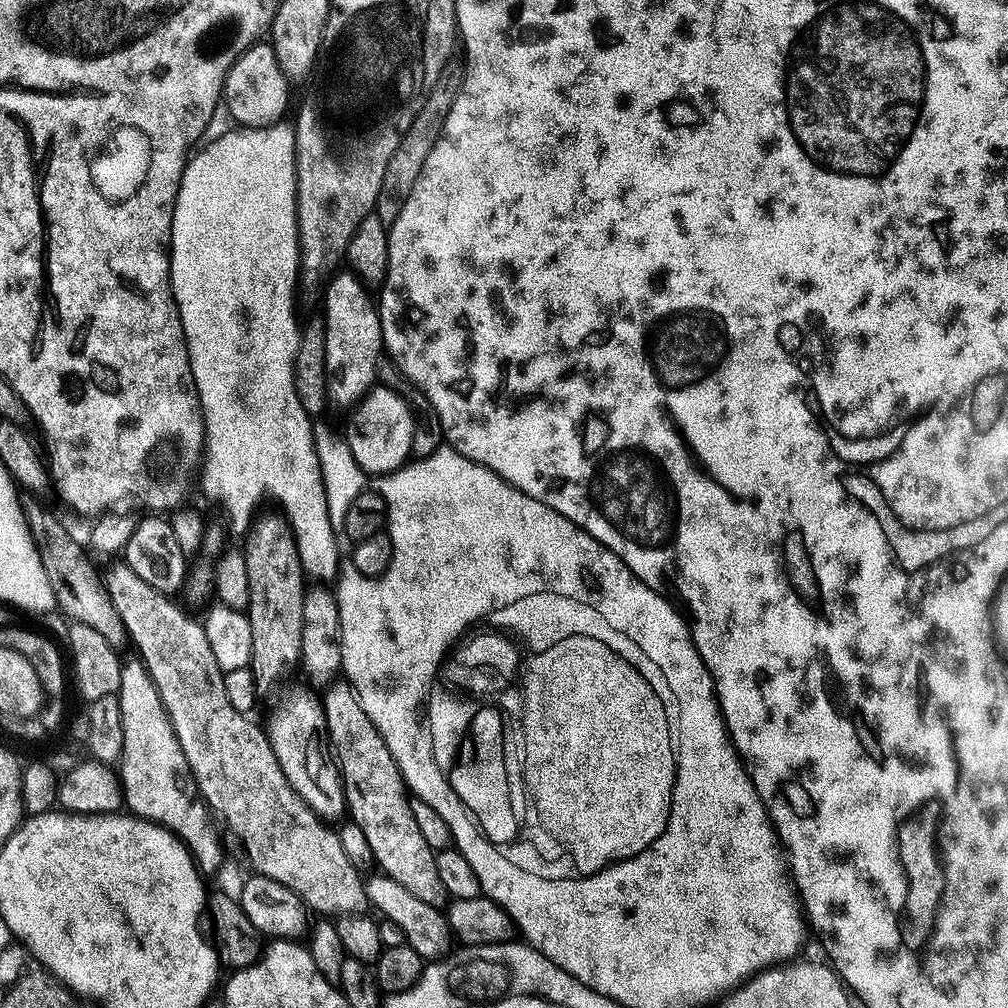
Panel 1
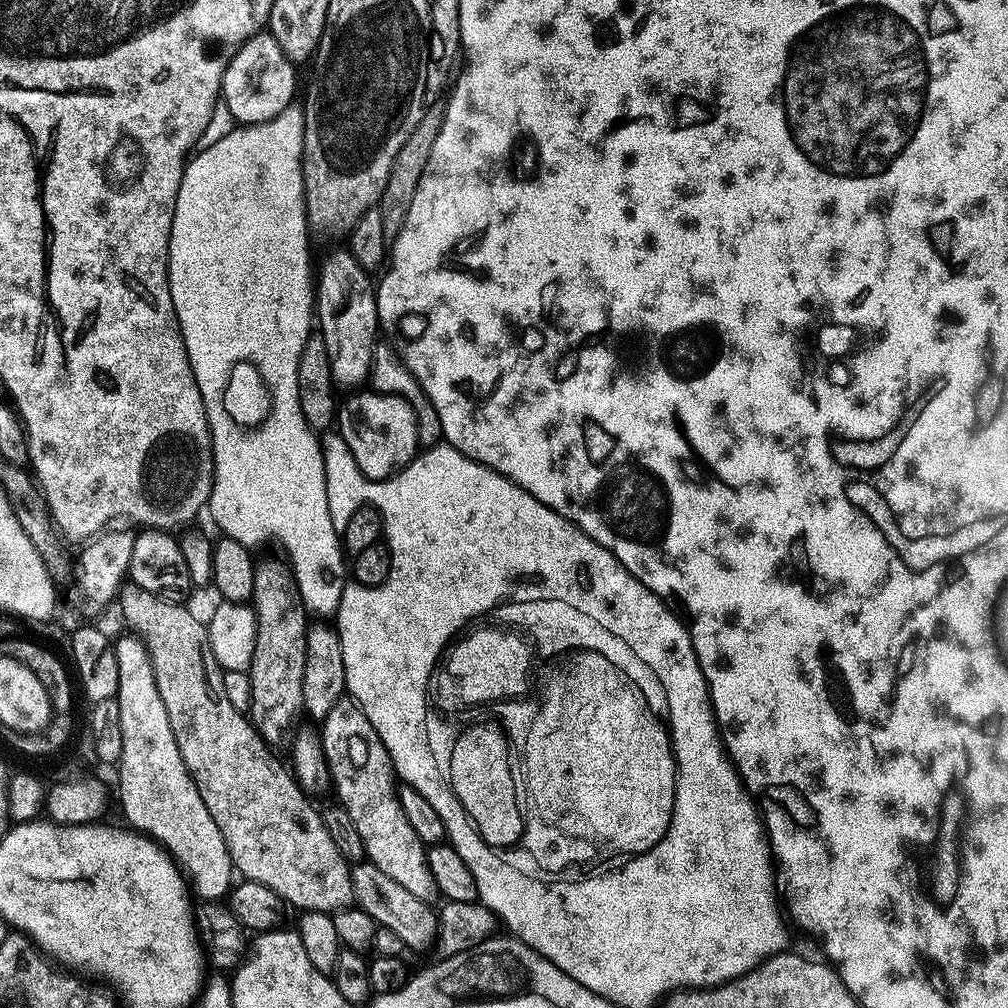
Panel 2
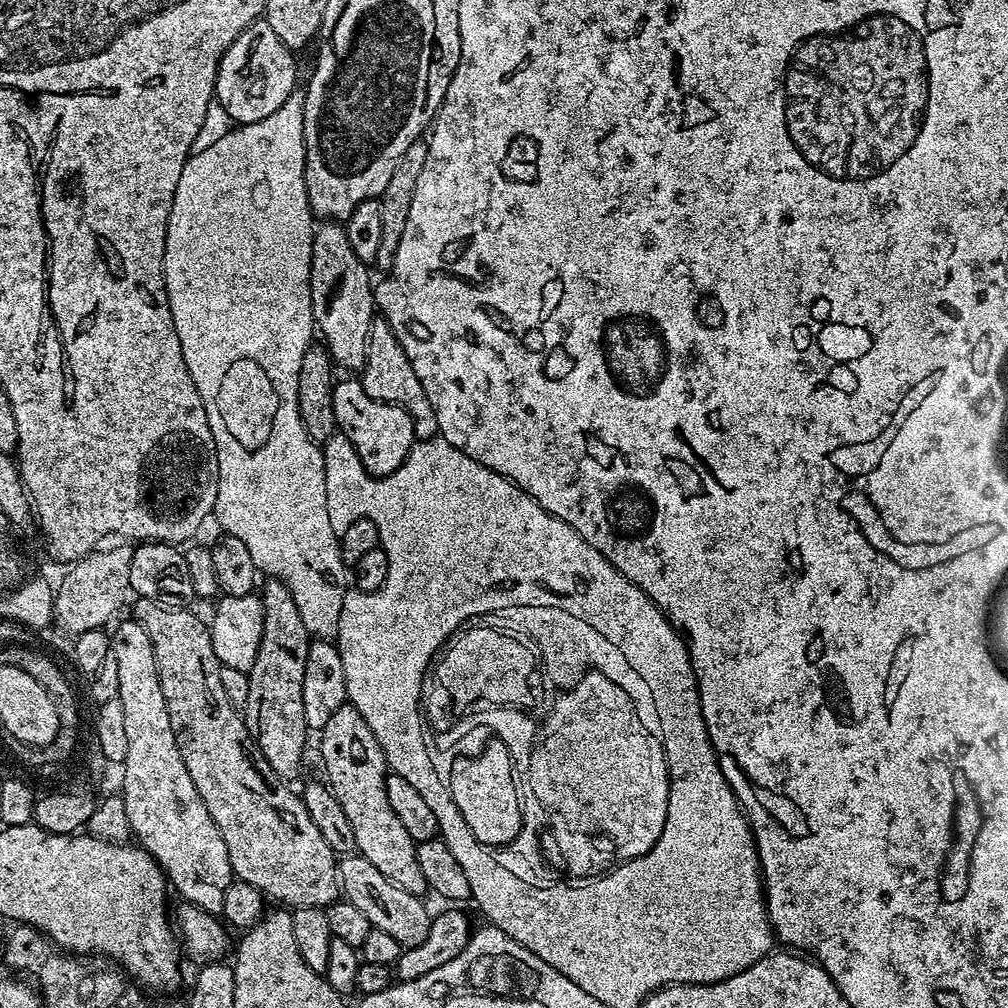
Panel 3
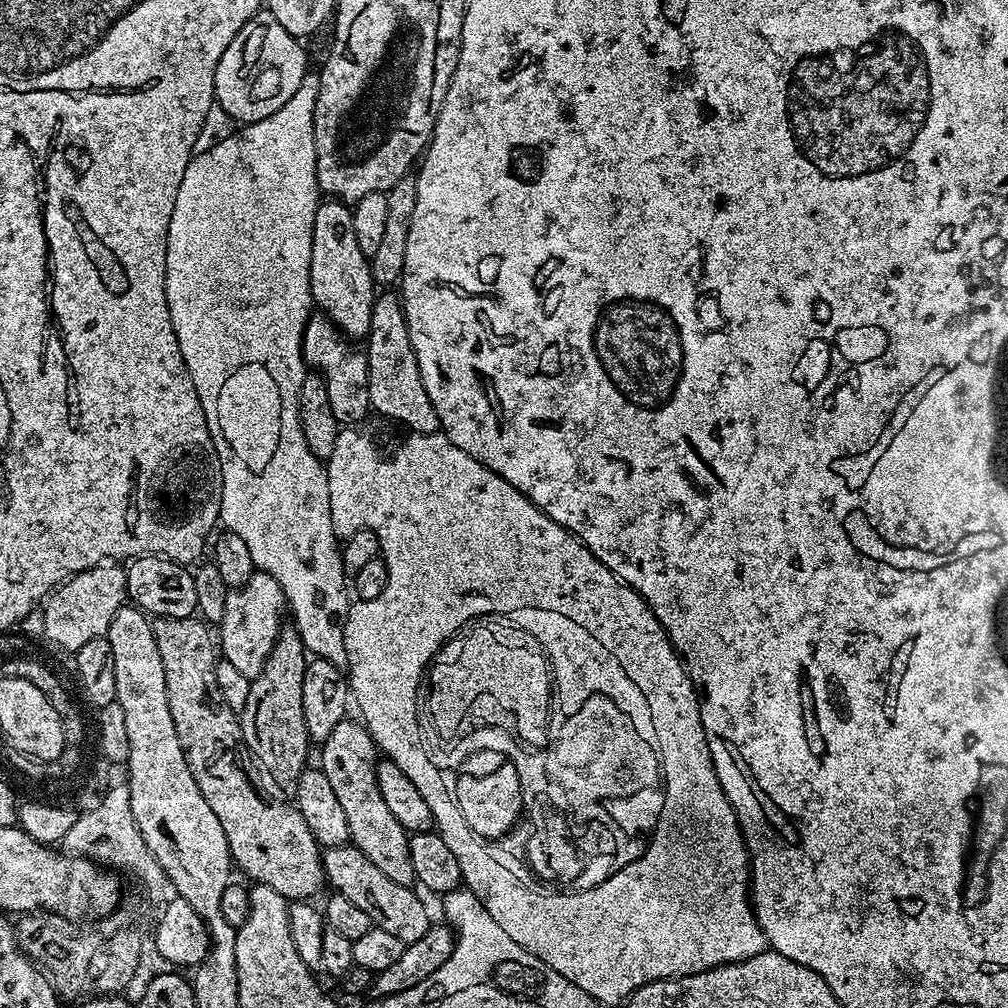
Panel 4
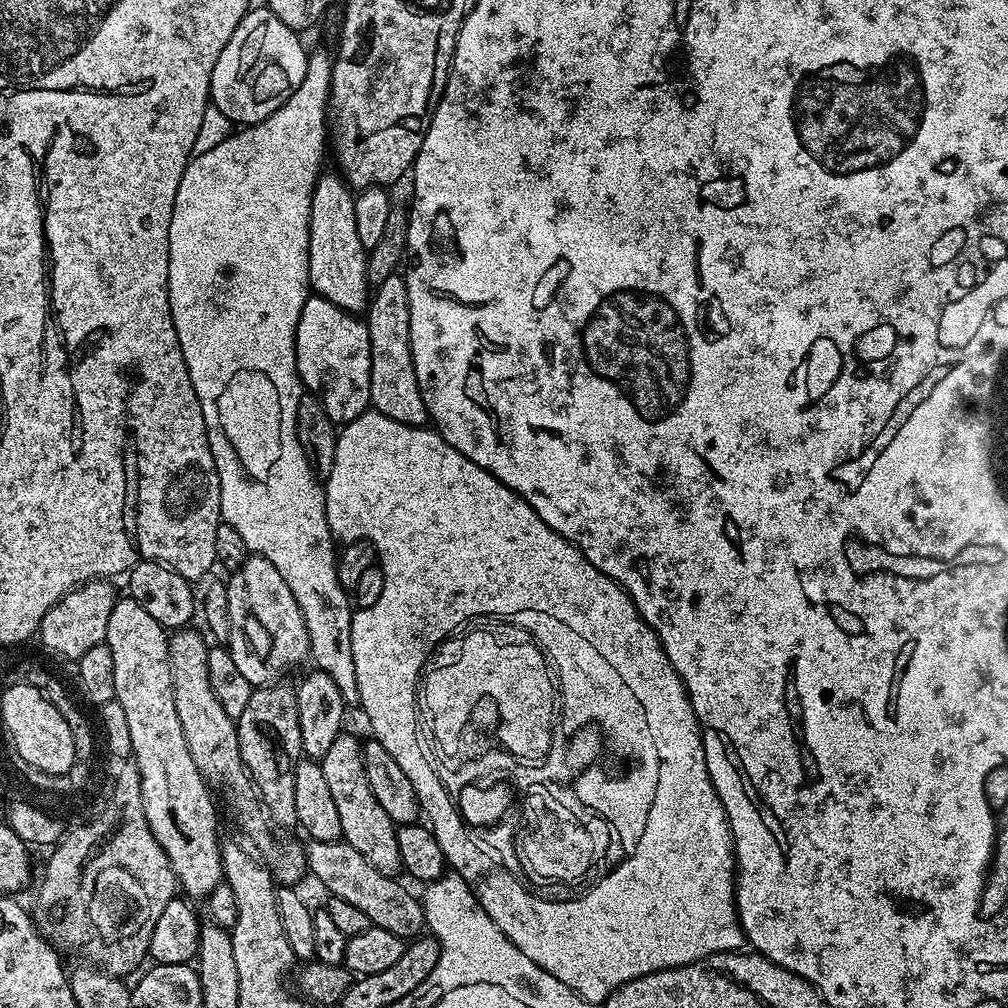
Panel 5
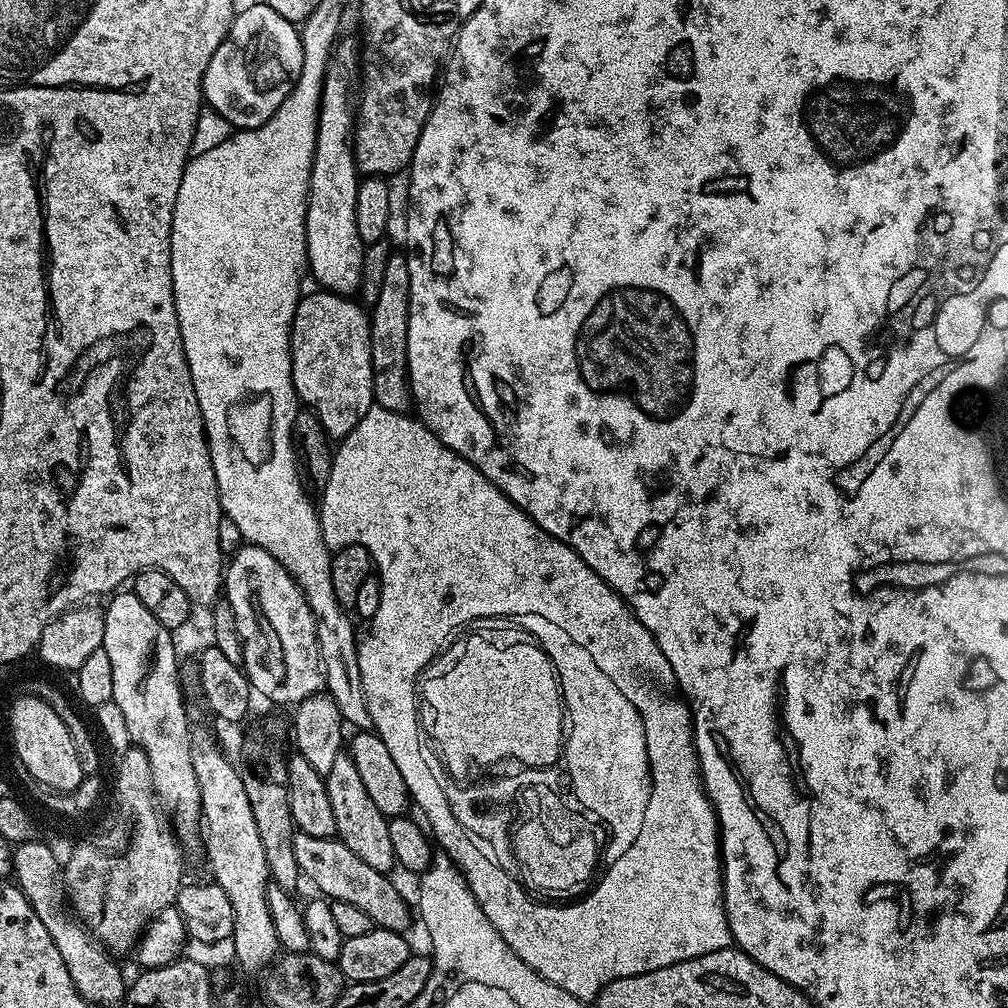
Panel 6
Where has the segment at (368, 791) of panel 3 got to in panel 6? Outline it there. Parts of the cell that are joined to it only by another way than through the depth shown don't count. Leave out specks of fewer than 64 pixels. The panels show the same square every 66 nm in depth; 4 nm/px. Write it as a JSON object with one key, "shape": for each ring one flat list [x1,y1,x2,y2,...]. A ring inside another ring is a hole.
{"shape":[[341,754,334,758,334,766,331,767,330,774,324,777,324,785,326,794,330,794,330,806,334,809,336,836,339,840,350,848,351,853,358,855,374,870,391,873,391,868,395,869,397,863,394,858,394,846,390,842,389,817,384,816,382,810,378,810,378,806,374,806,351,756]]}

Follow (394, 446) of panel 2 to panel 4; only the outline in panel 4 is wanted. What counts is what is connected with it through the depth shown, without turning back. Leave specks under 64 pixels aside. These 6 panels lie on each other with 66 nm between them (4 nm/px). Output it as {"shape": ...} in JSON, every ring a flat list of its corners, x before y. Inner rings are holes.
{"shape":[[316,312,309,317,303,331,303,358,305,363,322,373,327,383,331,410,342,424,358,424,369,413,367,390,367,358,363,349,356,350,353,344,324,313]]}

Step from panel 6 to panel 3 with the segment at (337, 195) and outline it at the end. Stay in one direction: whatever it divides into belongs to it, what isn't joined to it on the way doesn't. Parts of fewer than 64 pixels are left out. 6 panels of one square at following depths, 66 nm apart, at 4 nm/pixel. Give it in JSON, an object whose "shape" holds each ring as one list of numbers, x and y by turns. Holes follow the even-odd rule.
{"shape":[[324,222,315,229,312,241,312,273,310,274,310,294,312,295,312,318,315,327,325,336,328,355,337,369,363,369,367,362,368,341,374,319,374,280,368,277,369,265,364,264,354,254,348,241,348,230,340,222]]}

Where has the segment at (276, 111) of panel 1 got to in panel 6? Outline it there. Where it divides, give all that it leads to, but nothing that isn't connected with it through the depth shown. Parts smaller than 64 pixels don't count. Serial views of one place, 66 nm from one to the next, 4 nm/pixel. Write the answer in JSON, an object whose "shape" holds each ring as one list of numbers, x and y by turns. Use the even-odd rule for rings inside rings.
{"shape":[[266,2,252,4,233,15,222,46,214,50,214,58,210,58,204,75,204,100,207,107,226,118,233,129,257,128,270,119,274,110,292,93,301,70,299,27,282,18,282,14]]}

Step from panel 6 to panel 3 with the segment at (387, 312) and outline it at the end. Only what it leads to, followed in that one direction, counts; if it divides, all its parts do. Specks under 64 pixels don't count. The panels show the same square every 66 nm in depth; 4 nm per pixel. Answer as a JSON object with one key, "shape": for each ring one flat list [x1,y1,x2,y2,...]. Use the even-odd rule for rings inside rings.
{"shape":[[375,317,368,341,367,362,360,374,363,390,368,397,381,402,393,403,407,411,414,420,414,433,419,441,432,440,439,435,440,427,434,408,426,397,425,388,414,373,413,364,406,356,394,329,384,317]]}

